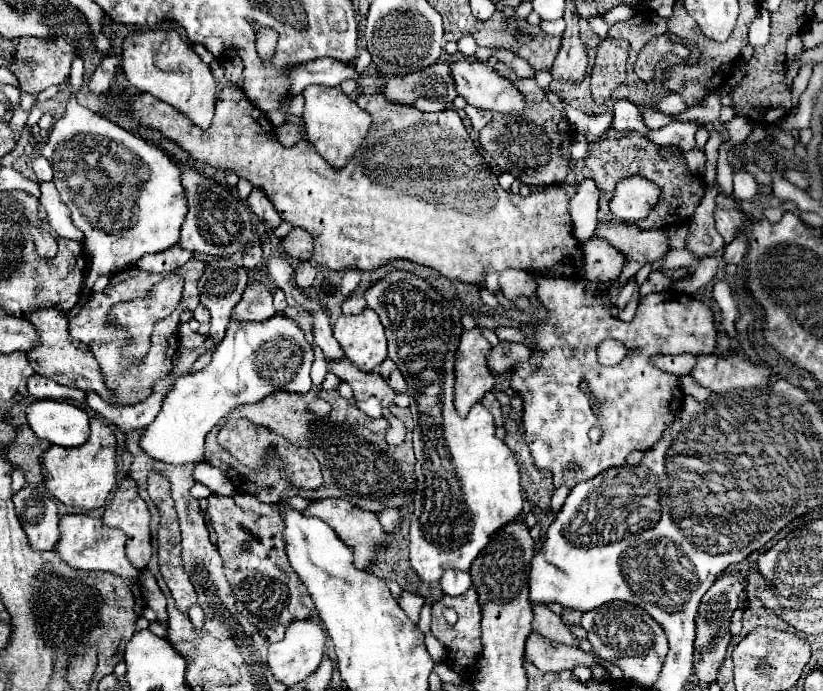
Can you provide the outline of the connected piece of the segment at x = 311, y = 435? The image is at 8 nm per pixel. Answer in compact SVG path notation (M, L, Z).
M278 392L264 398L264 402L242 404L232 414L236 418L248 418L254 426L270 428L278 432L286 440L296 446L308 448L320 462L324 482L316 490L308 490L302 498L316 500L316 498L342 498L358 508L366 508L372 512L382 512L384 508L398 508L410 502L416 476L414 476L414 452L410 440L400 446L388 446L384 440L384 432L388 428L388 420L384 418L370 418L362 410L354 406L354 402L344 400L342 396L330 400L332 412L324 418L312 416L306 408L316 398L328 398L328 392L306 392L294 394L286 392L286 404L278 404Z

